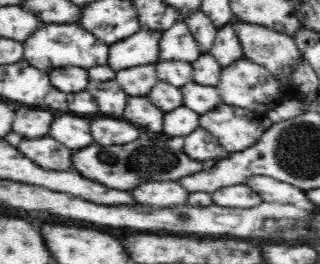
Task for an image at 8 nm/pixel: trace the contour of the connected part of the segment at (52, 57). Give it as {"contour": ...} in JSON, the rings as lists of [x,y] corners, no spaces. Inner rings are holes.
{"contour":[[[43,23],[22,44],[23,59],[47,73],[51,72],[51,69],[71,67],[71,65],[81,69],[91,69],[91,67],[107,64],[109,59],[110,45],[101,42],[97,36],[75,23]]]}

